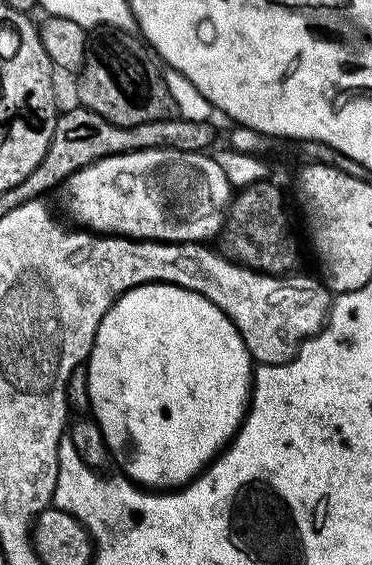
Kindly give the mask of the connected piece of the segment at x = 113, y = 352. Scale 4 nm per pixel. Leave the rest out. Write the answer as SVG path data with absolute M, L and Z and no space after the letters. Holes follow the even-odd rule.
M145 282L140 287L134 287L125 292L105 313L95 334L95 344L92 346L90 358L85 363L86 369L87 396L91 398L89 411L94 421L99 424L110 458L114 462L116 459L123 466L120 467L122 474L143 489L179 489L191 483L195 476L202 473L211 460L235 438L240 425L243 424L243 418L247 416L247 409L251 401L253 358L233 321L225 313L221 313L221 309L217 309L217 305L213 305L213 301L201 297L201 293L193 293L189 289L172 283ZM179 411L211 411L211 443L195 443L194 433L183 431L183 415Z

